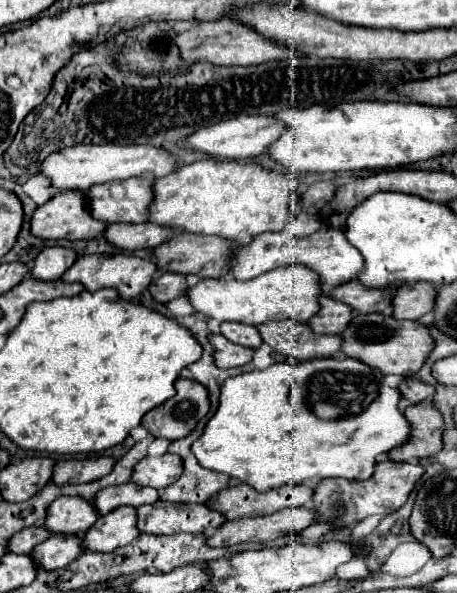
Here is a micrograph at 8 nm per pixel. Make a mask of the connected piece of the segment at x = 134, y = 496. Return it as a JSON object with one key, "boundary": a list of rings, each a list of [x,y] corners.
{"boundary":[[[131,482],[123,486],[109,486],[99,490],[95,494],[93,506],[99,510],[99,514],[107,514],[119,506],[141,506],[141,504],[153,504],[159,498],[157,490],[153,488],[143,488],[143,486],[133,486]]]}

